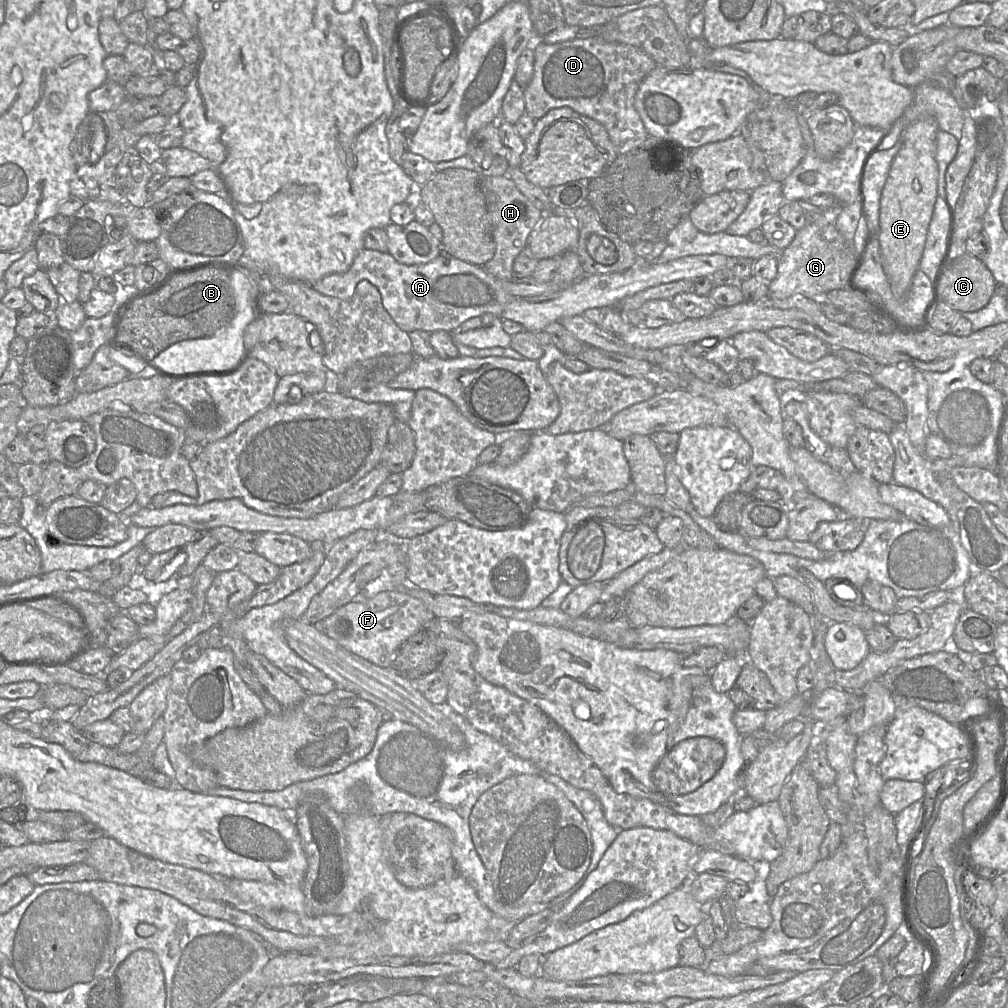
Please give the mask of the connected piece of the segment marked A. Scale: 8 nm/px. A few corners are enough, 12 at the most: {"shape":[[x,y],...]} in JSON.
{"shape":[[359,251],[311,286],[350,299],[362,280],[407,333],[499,317],[513,298],[482,266],[442,253],[405,265]]}

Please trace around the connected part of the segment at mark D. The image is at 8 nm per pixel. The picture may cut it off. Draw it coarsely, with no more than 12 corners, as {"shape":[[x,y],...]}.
{"shape":[[600,36],[533,43],[527,116],[571,108],[618,155],[648,139],[634,100],[657,67]]}

